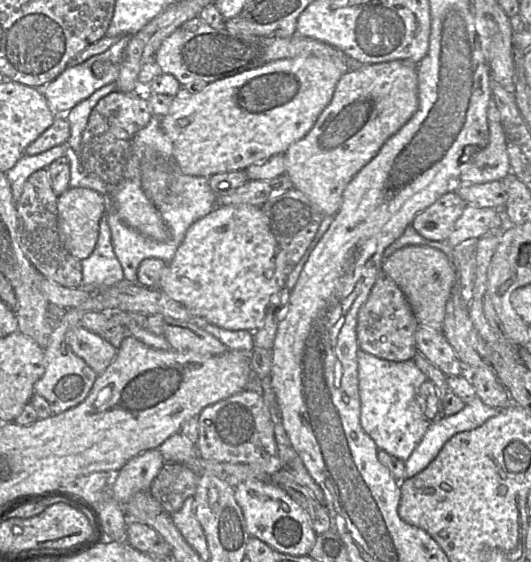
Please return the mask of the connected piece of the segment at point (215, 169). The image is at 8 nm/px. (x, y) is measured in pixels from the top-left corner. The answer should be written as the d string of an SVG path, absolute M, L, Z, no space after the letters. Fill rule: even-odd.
M300 56L292 59L281 59L269 62L258 68L248 70L232 77L209 83L198 93L189 93L183 87L173 98L167 115L160 118L163 131L172 143L172 159L184 175L195 177L208 177L229 173L233 171L245 171L249 166L263 162L268 158L284 154L291 144L302 139L313 128L319 115L332 100L336 85L344 73L331 60L315 56Z

